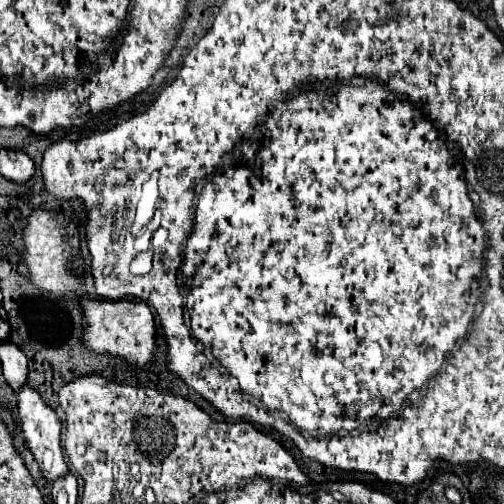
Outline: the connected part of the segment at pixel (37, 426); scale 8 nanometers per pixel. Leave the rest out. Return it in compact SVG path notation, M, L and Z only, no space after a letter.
M24 385L22 391L18 391L16 395L18 395L20 423L22 423L22 433L24 433L26 445L32 451L44 479L48 483L52 483L52 481L56 481L56 479L60 479L60 477L64 477L68 473L68 467L66 467L66 461L64 461L64 455L62 455L62 447L60 447L62 423L60 423L56 411L44 403L44 399L40 397L40 393L34 387Z

